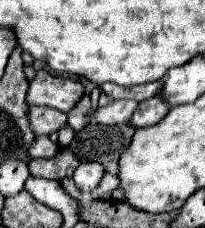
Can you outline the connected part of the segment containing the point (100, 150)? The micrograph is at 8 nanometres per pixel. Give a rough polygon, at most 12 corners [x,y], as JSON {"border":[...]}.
{"border":[[91,123],[71,149],[117,175],[135,127]]}

